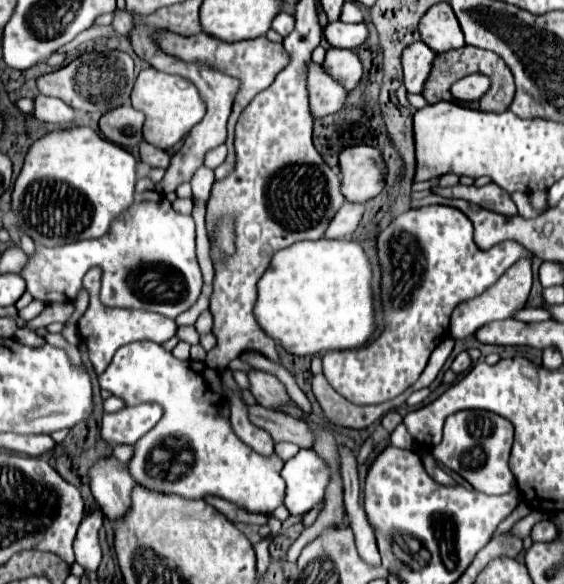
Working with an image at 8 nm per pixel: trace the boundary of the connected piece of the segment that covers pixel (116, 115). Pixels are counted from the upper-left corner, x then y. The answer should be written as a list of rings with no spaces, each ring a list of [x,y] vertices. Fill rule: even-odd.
[[[122,105],[100,117],[100,131],[104,137],[120,147],[132,149],[144,139],[144,113],[132,105]]]

